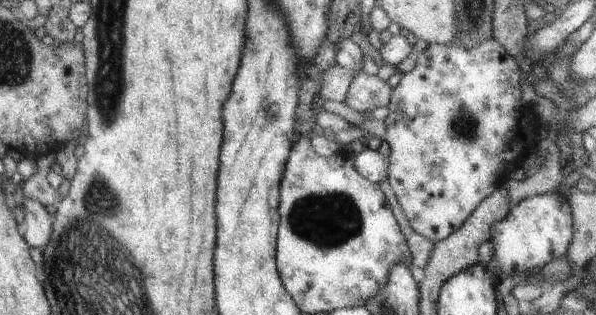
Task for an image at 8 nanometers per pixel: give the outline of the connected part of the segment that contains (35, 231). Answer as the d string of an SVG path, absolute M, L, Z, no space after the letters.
M22 195L18 202L22 205L22 213L24 213L22 224L24 241L30 249L44 249L52 233L53 217L38 201L26 199Z

